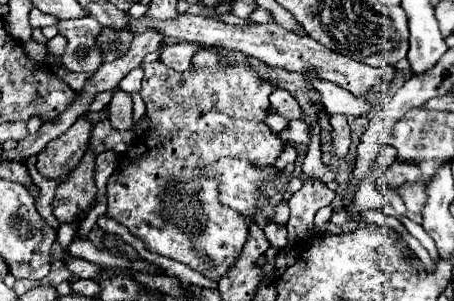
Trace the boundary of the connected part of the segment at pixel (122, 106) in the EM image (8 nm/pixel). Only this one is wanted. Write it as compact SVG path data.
M119 90L111 98L108 105L109 120L117 130L131 130L133 126L133 110L131 110L131 94Z

